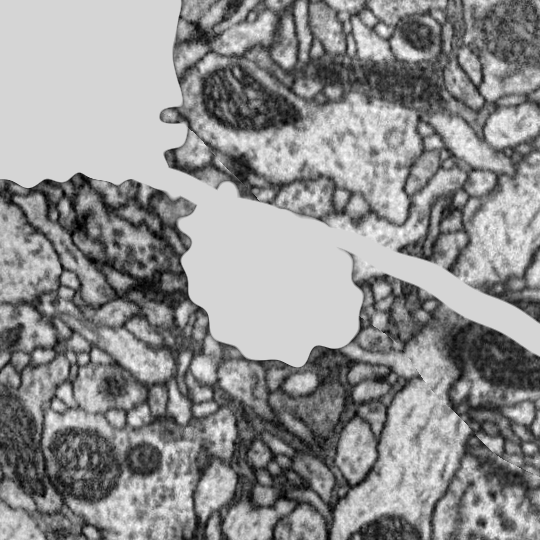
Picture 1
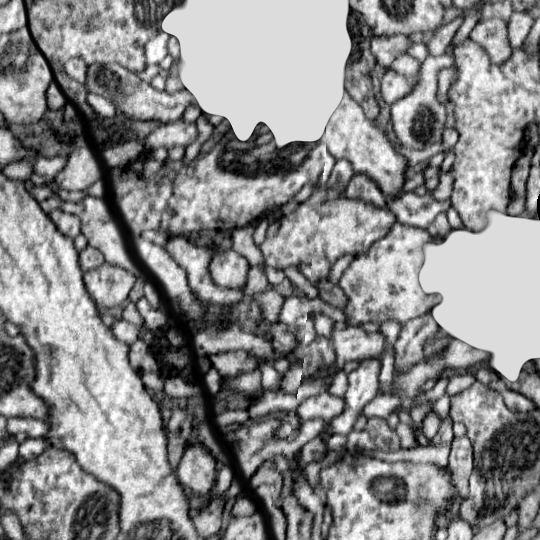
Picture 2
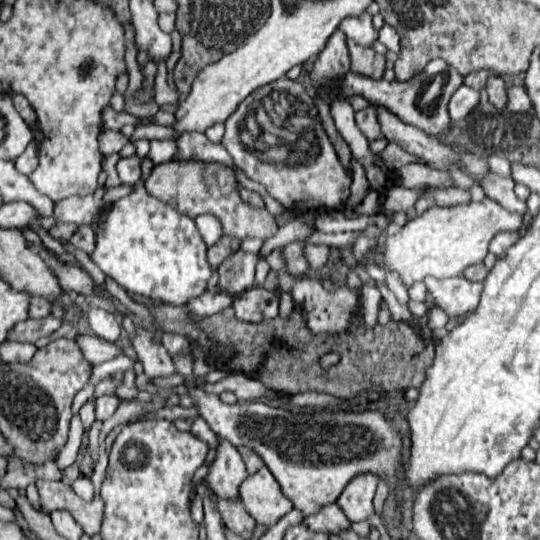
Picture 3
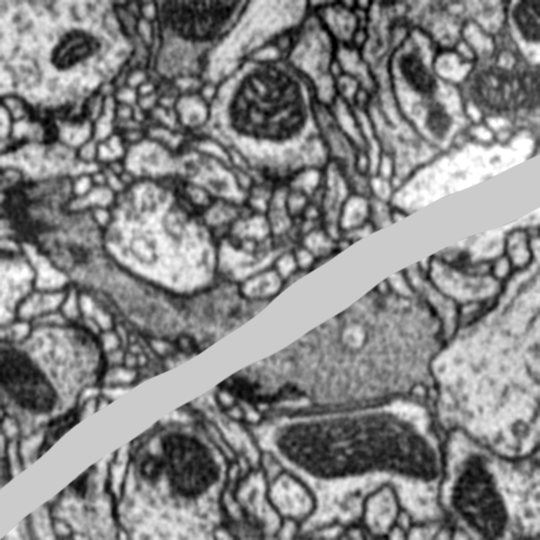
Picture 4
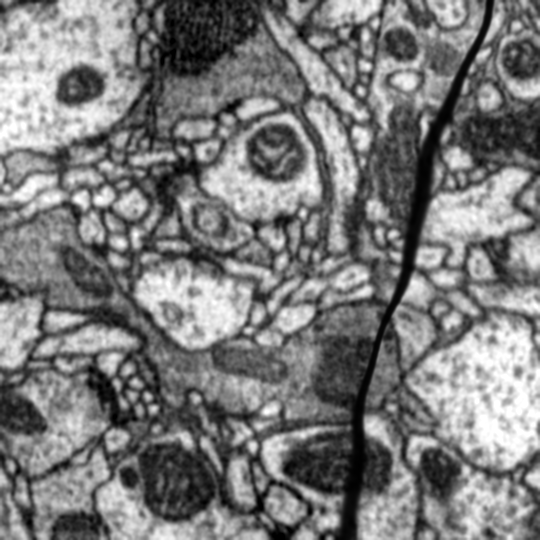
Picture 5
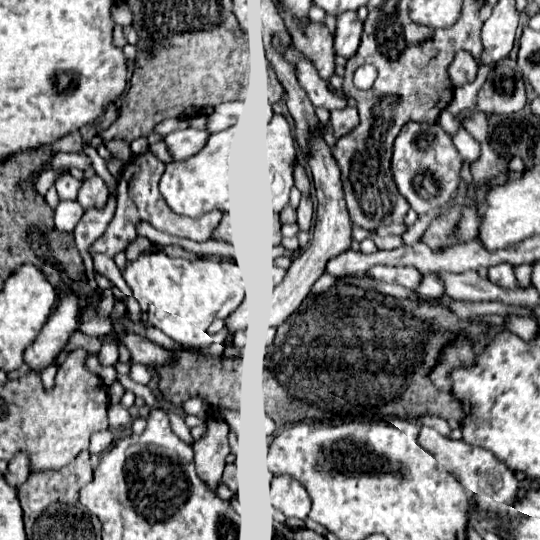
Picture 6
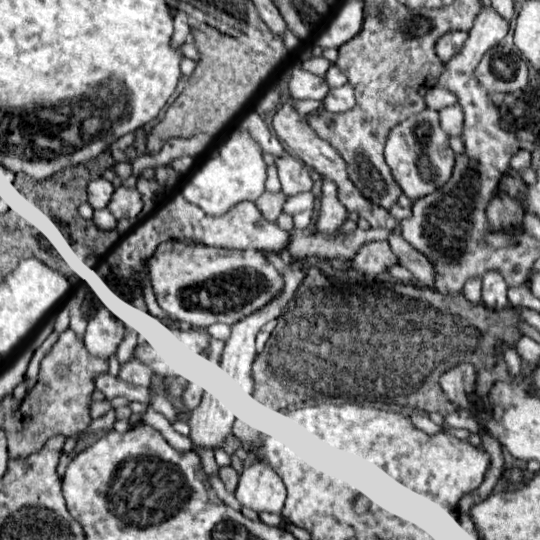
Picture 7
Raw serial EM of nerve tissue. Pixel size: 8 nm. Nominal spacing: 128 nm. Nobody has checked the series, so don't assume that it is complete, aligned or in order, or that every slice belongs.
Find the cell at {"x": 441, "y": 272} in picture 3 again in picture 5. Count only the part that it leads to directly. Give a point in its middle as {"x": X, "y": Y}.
{"x": 454, "y": 218}

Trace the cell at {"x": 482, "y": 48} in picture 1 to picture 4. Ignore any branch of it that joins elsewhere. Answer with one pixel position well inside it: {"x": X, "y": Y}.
{"x": 536, "y": 23}

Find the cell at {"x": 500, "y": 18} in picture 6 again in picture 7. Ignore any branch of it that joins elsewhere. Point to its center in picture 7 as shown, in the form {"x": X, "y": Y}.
{"x": 448, "y": 228}

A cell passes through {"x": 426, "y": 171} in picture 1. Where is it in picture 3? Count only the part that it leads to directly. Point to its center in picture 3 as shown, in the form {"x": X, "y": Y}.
{"x": 437, "y": 196}

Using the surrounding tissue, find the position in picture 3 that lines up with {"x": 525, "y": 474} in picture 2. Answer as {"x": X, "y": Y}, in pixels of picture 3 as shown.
{"x": 11, "y": 432}

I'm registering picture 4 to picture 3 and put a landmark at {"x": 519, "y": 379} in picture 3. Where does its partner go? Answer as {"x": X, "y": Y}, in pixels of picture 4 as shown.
{"x": 534, "y": 363}

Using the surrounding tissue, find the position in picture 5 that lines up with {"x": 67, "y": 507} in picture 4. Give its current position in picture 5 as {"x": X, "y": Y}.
{"x": 49, "y": 522}

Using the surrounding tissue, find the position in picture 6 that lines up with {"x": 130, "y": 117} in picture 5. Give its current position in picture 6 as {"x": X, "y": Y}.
{"x": 97, "y": 111}

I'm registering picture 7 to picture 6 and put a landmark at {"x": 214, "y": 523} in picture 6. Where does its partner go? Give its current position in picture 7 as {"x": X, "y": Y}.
{"x": 211, "y": 522}

